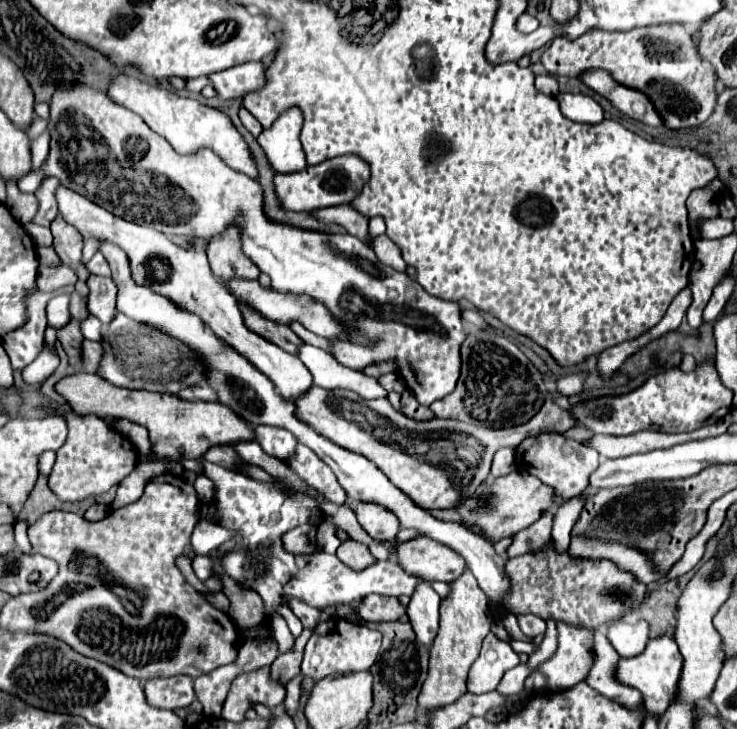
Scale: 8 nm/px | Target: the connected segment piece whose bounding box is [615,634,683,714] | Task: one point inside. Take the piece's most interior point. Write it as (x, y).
(655, 672)

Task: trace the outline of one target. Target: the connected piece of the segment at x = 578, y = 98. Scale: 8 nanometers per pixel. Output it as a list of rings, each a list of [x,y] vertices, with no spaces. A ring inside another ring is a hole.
[[[559,94],[561,112],[579,124],[599,124],[603,120],[603,108],[585,94]]]

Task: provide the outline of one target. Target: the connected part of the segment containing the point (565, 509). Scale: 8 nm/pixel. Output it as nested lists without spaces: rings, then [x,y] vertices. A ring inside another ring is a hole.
[[[581,496],[571,498],[567,504],[563,504],[557,514],[555,514],[555,522],[553,522],[553,540],[555,540],[555,550],[567,550],[569,542],[571,542],[571,528],[575,524],[575,520],[579,518],[579,512],[583,508],[585,500]]]

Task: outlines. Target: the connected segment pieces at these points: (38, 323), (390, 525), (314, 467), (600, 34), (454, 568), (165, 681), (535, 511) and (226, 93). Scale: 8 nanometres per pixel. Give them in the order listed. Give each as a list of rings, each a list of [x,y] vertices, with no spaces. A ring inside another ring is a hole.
[[[35,288],[27,296],[27,322],[3,338],[5,352],[11,358],[11,366],[15,370],[23,370],[43,350],[43,332],[47,328],[45,304],[51,296],[53,294],[45,294]]]
[[[359,502],[355,508],[357,520],[363,526],[363,530],[385,544],[391,544],[391,552],[399,546],[397,542],[397,532],[399,532],[399,520],[391,510],[385,506],[379,506],[375,502]]]
[[[297,446],[297,454],[287,462],[303,480],[307,480],[309,486],[325,494],[329,500],[343,504],[345,502],[345,490],[339,486],[335,474],[331,468],[307,446]]]
[[[659,24],[629,32],[589,30],[575,40],[558,37],[543,52],[541,63],[549,74],[575,78],[589,68],[607,70],[619,84],[647,94],[663,124],[673,130],[699,126],[713,114],[717,102],[715,72],[699,58],[695,36],[685,24]]]
[[[423,536],[403,542],[397,548],[397,564],[407,574],[419,576],[429,582],[453,582],[467,568],[461,554],[451,550],[449,546],[443,546],[441,542]]]
[[[171,676],[145,682],[145,696],[151,706],[157,708],[185,708],[195,700],[193,678],[189,676]]]
[[[519,470],[489,480],[477,490],[475,496],[467,498],[465,504],[459,504],[455,510],[463,516],[467,524],[479,524],[491,536],[491,540],[497,542],[531,526],[541,518],[543,512],[555,506],[561,506],[561,502],[555,502],[555,492],[551,490],[551,486],[545,486],[543,482],[539,482],[539,478],[531,478],[531,474],[523,474],[523,470]]]
[[[245,62],[245,64],[233,66],[231,70],[211,74],[209,78],[211,78],[217,94],[223,100],[245,98],[247,94],[263,88],[267,82],[267,74],[265,74],[261,62]]]

